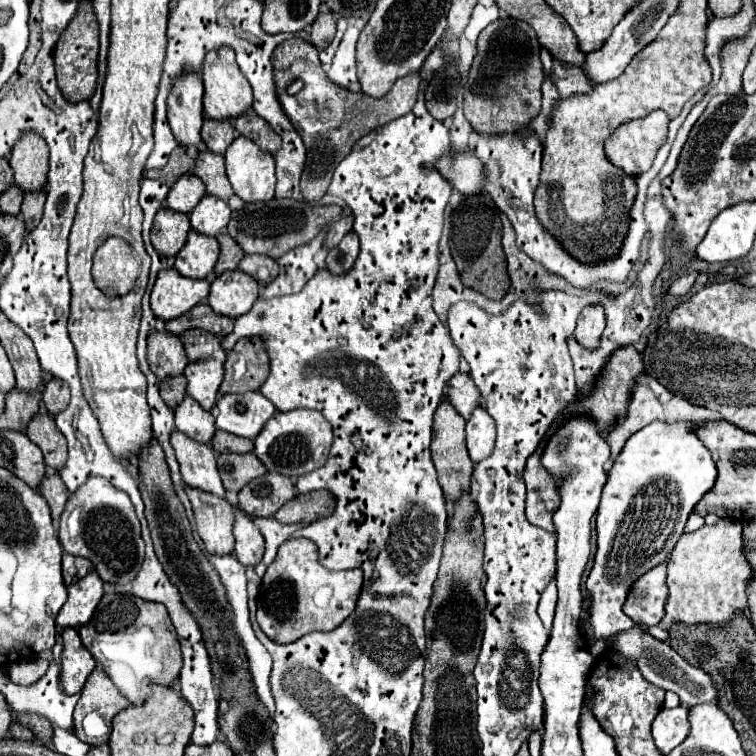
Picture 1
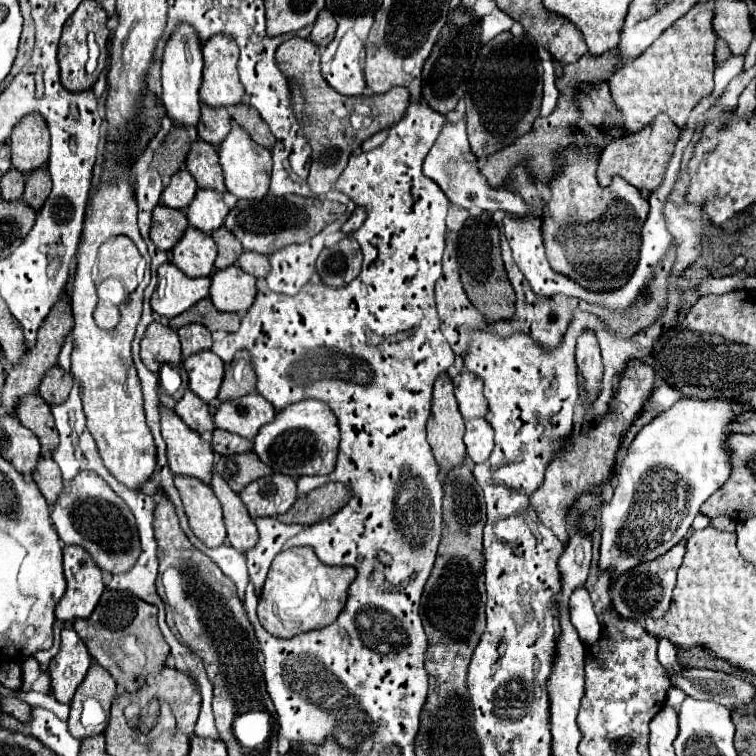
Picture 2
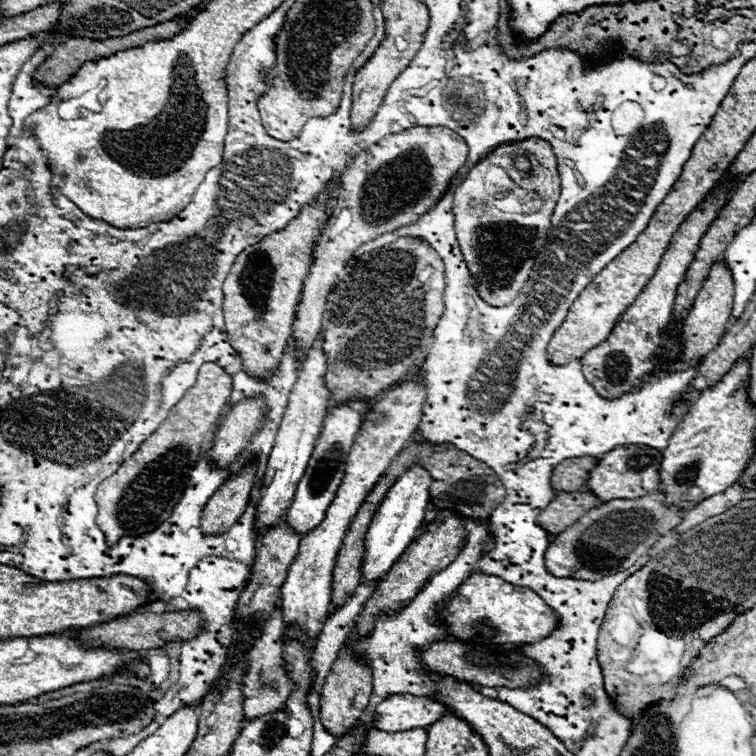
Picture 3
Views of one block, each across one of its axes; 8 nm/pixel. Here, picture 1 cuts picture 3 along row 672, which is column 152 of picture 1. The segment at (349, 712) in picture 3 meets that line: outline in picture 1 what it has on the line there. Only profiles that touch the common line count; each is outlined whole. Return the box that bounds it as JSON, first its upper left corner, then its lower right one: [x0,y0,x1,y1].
[146,330,188,378]

